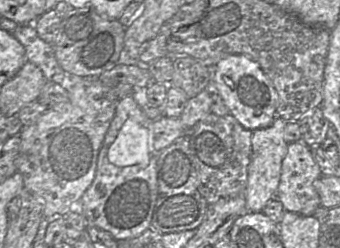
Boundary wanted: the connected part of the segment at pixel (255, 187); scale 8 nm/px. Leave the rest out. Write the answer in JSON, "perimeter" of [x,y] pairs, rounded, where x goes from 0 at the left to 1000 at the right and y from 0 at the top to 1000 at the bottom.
{"perimeter":[[[812,468],[800,504],[741,532],[741,621],[729,669],[721,762],[724,835],[732,855],[765,859],[794,806],[812,794],[829,685],[829,653],[844,621],[847,577],[835,556],[841,488]]]}

